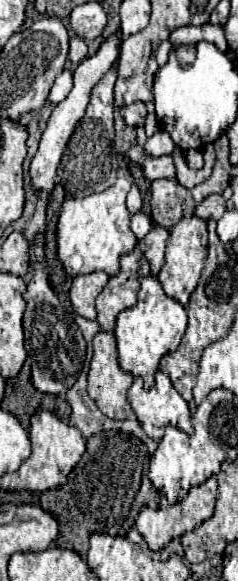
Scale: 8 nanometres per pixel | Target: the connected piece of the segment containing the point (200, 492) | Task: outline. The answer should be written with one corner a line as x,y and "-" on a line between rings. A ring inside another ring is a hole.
208,478
202,486
192,487
189,490
186,498
178,504
172,504
172,506
166,506
166,508
158,508
158,510
150,510
148,506
144,506
136,518
136,528
138,532
142,534
144,542
148,544
150,550
158,552
158,550
164,550
166,544
174,538
180,538
182,534
186,532
192,532
198,524
202,524
204,520
208,520
212,514
214,514
214,504
216,504
216,478

